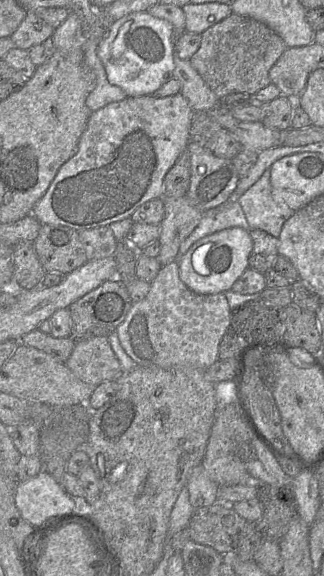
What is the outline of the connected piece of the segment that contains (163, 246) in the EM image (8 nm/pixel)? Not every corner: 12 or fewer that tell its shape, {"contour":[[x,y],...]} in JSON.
{"contour":[[186,195],[162,199],[163,267],[175,260],[181,243],[204,213]]}

